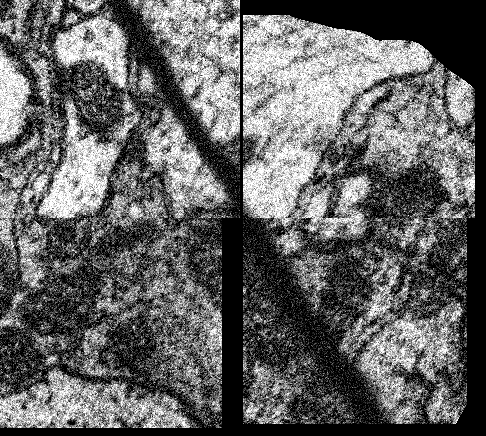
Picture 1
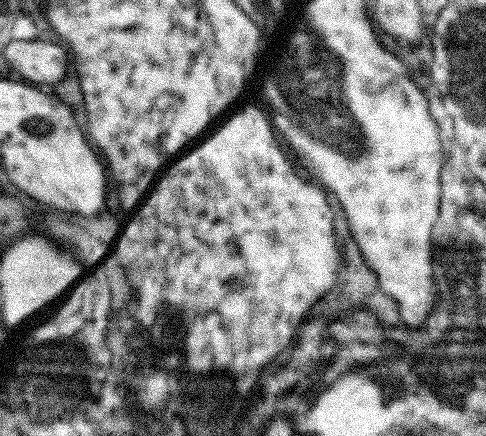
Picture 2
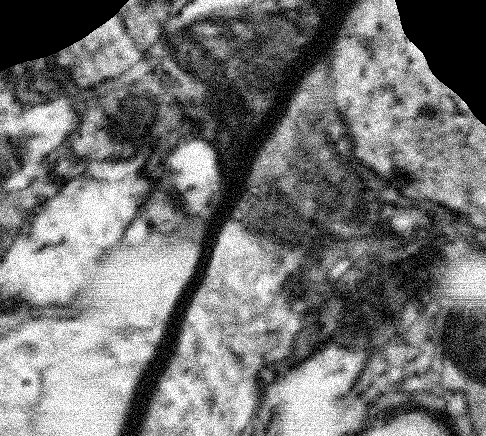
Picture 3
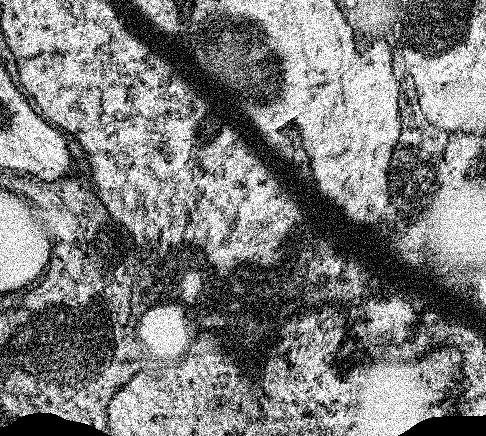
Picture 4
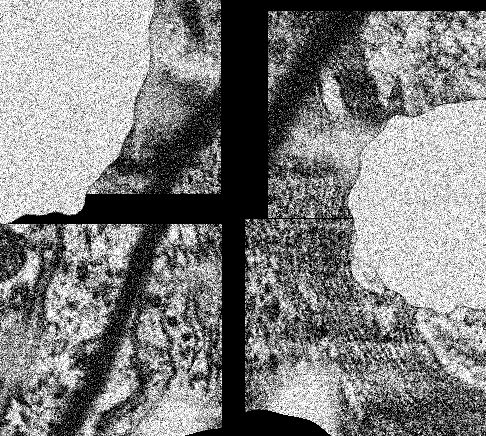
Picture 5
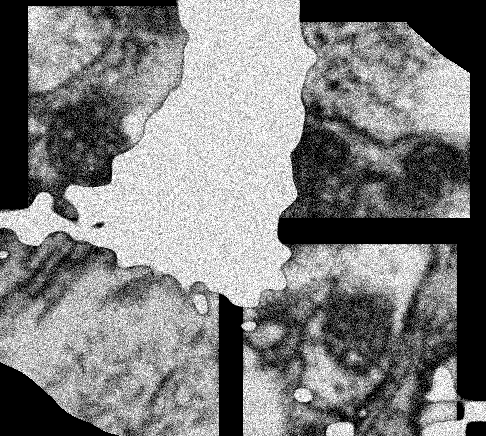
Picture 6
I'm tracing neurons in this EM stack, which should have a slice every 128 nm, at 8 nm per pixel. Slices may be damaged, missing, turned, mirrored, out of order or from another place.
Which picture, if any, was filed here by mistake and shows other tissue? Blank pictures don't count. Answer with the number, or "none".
5

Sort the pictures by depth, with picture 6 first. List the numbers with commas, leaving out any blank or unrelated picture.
6, 1, 3, 4, 2

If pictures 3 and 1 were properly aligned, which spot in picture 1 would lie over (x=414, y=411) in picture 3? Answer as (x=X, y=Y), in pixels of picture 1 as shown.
(x=9, y=161)

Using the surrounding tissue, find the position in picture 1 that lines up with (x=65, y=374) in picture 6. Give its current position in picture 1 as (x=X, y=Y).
(x=327, y=50)

